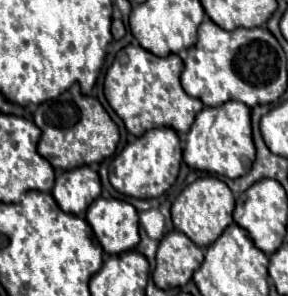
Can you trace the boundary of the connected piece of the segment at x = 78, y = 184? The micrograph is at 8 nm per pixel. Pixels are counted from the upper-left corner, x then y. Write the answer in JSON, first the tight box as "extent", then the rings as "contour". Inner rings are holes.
{"extent":[51,165,101,217],"contour":[[[83,165],[69,171],[59,171],[51,193],[65,213],[83,217],[87,207],[101,195],[101,181],[97,171]]]}

